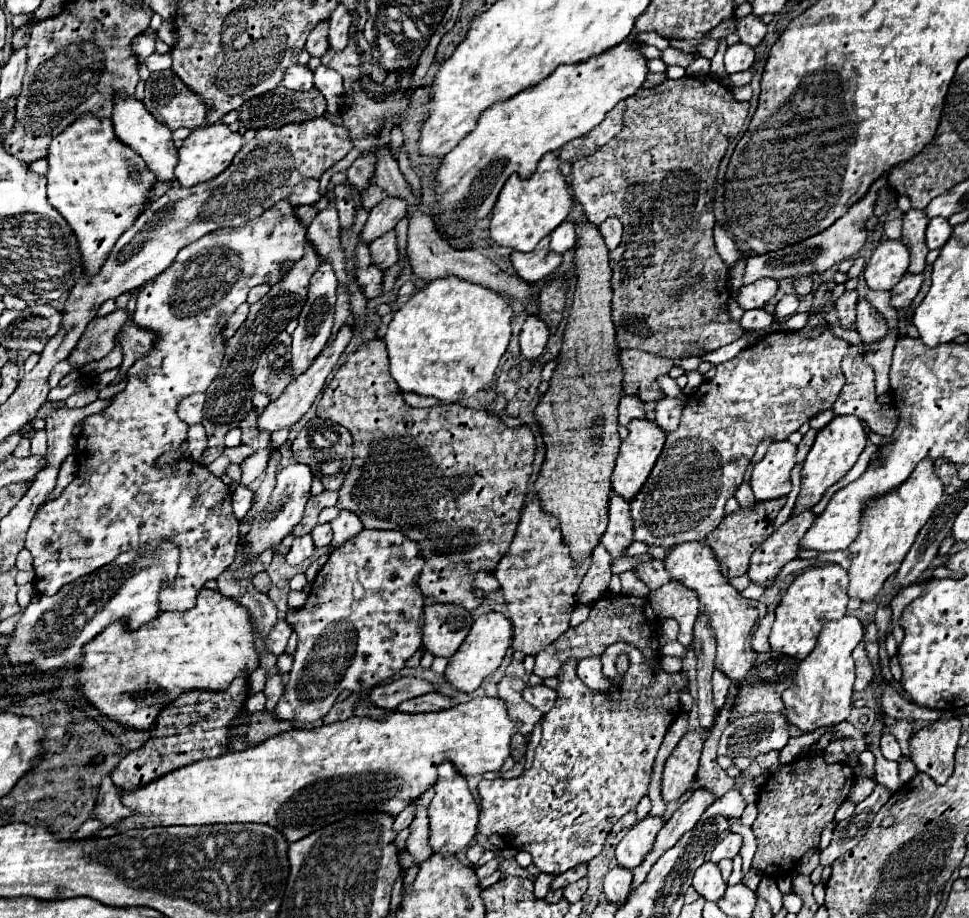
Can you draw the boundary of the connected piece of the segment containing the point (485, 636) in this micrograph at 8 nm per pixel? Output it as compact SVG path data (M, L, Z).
M489 612L489 614L479 616L475 620L471 632L467 634L463 644L455 652L455 656L449 660L449 666L447 666L447 670L443 674L443 678L451 684L453 690L459 690L459 692L477 690L481 686L481 682L501 666L501 662L503 662L503 658L507 654L507 648L511 644L511 632L513 632L511 620L505 618L503 614Z

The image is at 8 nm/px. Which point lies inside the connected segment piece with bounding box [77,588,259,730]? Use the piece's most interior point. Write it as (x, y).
(129, 676)

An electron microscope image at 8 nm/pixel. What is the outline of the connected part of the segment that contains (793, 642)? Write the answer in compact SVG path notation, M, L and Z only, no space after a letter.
M827 564L819 568L809 568L807 572L799 574L793 584L783 594L777 610L775 610L775 622L771 628L769 644L775 652L781 652L785 656L793 656L797 660L803 660L811 654L811 650L817 644L817 636L821 628L831 622L839 620L847 612L847 572L837 564Z

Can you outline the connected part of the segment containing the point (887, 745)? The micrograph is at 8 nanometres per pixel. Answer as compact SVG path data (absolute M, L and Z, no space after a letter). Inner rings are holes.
M885 732L885 734L881 736L881 754L883 754L887 760L895 760L895 762L899 762L899 758L901 758L899 742L897 742L895 736L889 734L889 732Z

